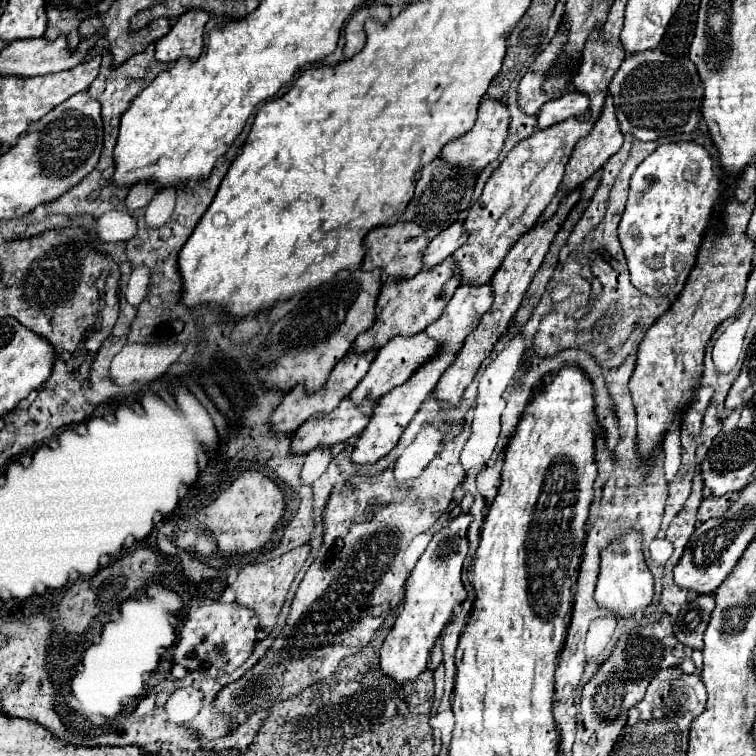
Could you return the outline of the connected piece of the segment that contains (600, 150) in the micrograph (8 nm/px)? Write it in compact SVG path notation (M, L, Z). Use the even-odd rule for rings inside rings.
M608 95L602 105L600 119L592 127L592 131L576 143L574 155L566 165L566 175L562 183L568 189L582 185L620 149L622 143L624 143L624 135L618 127L612 97Z

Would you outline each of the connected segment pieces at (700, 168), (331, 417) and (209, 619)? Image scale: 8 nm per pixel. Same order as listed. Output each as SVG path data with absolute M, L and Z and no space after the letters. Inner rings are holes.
M694 141L664 143L636 167L630 179L628 203L620 221L620 243L626 253L630 283L648 297L678 295L696 263L704 231L714 203L720 197L720 177L712 169L712 157L704 145Z
M344 397L334 411L314 415L294 433L294 453L300 455L312 451L314 447L332 447L358 435L368 425L372 407L376 407L376 403L378 401L354 405L348 397Z
M200 599L188 609L186 623L180 629L178 643L174 647L174 663L184 665L190 671L204 671L210 677L236 671L258 643L258 619L250 607L240 603L224 603L220 599Z

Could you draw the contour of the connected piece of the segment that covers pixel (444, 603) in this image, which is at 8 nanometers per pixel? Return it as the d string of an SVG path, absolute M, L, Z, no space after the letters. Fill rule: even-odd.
M462 513L456 519L452 519L448 527L444 527L438 535L432 537L430 545L426 547L426 551L422 553L414 571L408 577L404 603L400 607L394 627L386 635L380 649L382 671L388 677L396 679L398 683L408 683L418 679L418 675L426 669L430 649L434 647L448 619L452 617L454 607L458 607L466 599L466 589L462 585L460 573L464 557L468 553L466 531L470 523L472 523L470 513Z

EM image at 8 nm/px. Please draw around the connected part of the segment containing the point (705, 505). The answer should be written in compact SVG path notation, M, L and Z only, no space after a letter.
M736 493L732 495L724 495L724 497L706 497L702 503L700 503L700 509L698 509L698 521L704 523L708 519L718 519L726 513L726 509L736 501Z

